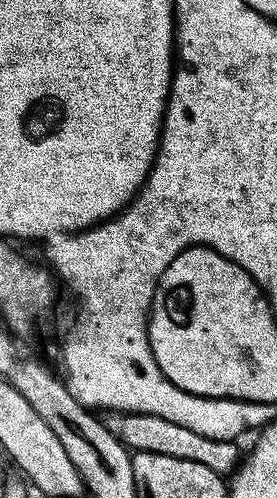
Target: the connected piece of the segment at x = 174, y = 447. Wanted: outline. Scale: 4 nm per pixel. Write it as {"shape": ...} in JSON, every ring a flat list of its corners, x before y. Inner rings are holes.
{"shape":[[108,411,102,419,113,436,133,452,151,451,154,454,176,456,177,459,193,460,224,476,234,473,241,462,239,444,236,441,215,441,209,437,199,436,197,432,192,432,179,424,170,423,169,420,159,416]]}

